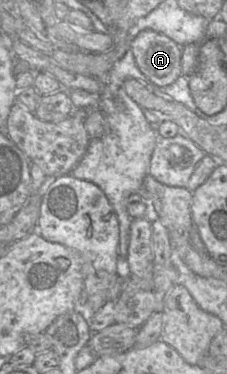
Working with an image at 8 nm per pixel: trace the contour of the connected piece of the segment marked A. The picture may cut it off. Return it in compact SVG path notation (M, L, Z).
M143 30L130 40L135 63L158 87L172 84L181 76L182 47L164 34Z

